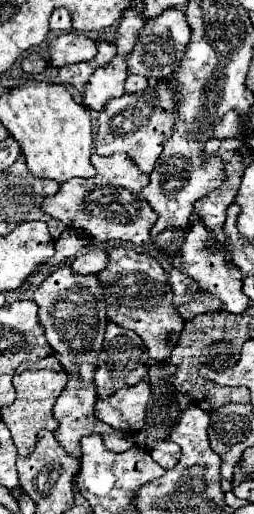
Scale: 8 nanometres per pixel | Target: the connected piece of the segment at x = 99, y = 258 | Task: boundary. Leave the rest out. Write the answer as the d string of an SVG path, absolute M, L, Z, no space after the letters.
M100 244L82 256L78 254L72 260L72 270L78 274L100 274L106 264L108 264L108 246Z

